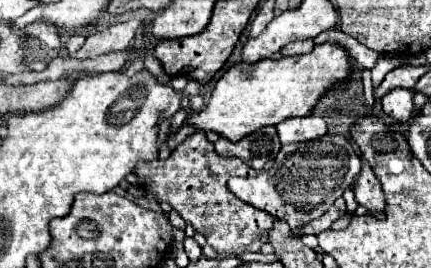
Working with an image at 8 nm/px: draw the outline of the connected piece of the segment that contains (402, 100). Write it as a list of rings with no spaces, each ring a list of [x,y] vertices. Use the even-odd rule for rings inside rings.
[[[393,89],[381,99],[385,115],[395,121],[409,121],[413,115],[413,93],[409,89]]]

